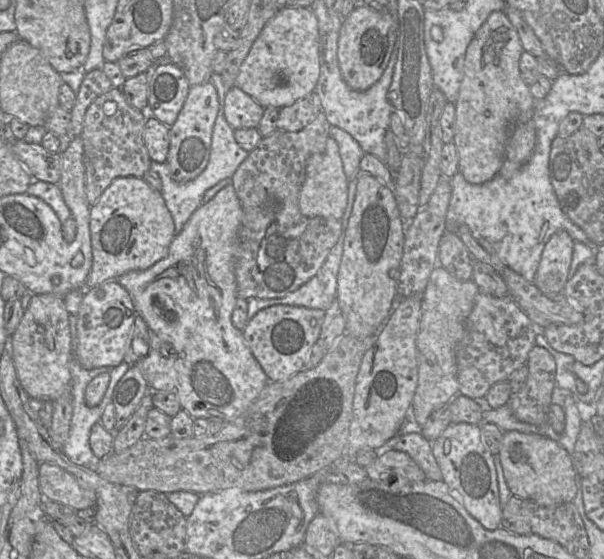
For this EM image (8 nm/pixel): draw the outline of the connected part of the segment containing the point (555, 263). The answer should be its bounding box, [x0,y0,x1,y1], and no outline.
[534,230,574,294]

